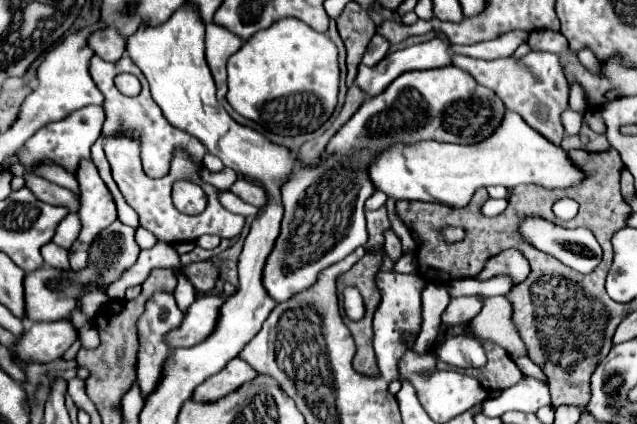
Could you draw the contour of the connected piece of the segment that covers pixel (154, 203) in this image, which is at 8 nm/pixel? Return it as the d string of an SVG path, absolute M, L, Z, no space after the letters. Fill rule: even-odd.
M116 133L112 135L110 139L106 139L104 143L104 151L106 151L106 157L108 157L108 163L110 163L110 169L112 169L112 177L120 189L120 193L124 195L126 203L138 213L140 217L140 225L150 229L160 241L166 241L166 243L176 243L176 241L196 241L200 235L218 235L222 239L232 239L232 237L238 237L242 227L244 227L244 217L242 215L234 215L230 213L228 209L222 207L222 203L218 201L218 189L206 181L202 181L200 177L200 165L192 161L192 157L182 151L182 149L176 149L176 153L172 155L172 167L168 171L168 175L160 177L160 179L150 179L146 177L146 173L142 171L142 163L140 163L140 143L136 139L128 139L126 135L122 133ZM178 179L192 179L194 183L198 183L206 195L208 195L208 207L204 213L200 215L184 215L184 213L178 213L178 209L172 205L172 197L170 197L170 191L172 191L172 183L178 181Z

